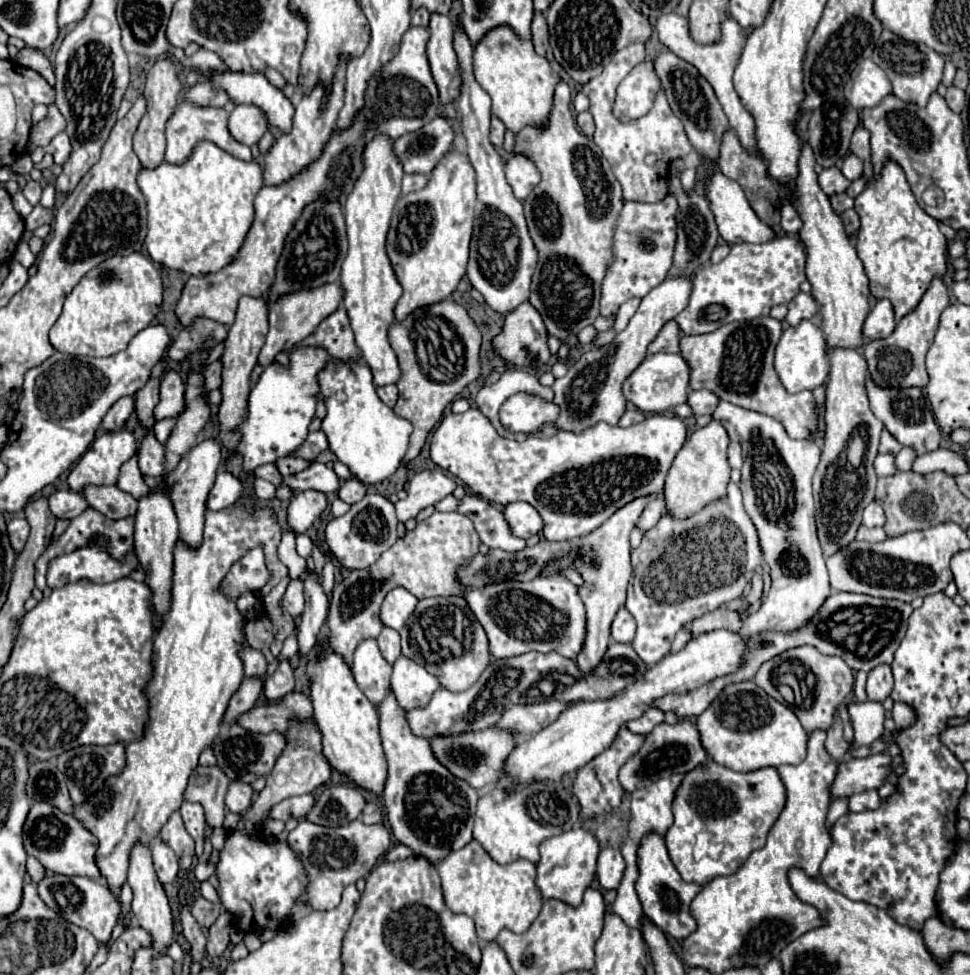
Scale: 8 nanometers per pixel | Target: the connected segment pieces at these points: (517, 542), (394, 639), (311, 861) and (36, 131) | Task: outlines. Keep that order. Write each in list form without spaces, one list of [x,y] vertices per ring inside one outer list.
[[[448,495],[434,507],[438,511],[458,511],[470,517],[476,533],[480,535],[480,541],[490,549],[504,549],[508,553],[516,553],[526,547],[524,539],[518,539],[510,533],[500,507],[492,505],[486,499],[480,499],[478,495],[466,495],[462,501],[456,501],[452,495]]]
[[[384,627],[376,641],[378,641],[380,653],[384,655],[384,659],[386,659],[390,665],[394,665],[394,661],[402,655],[402,653],[400,653],[400,635],[398,635],[398,631],[394,631],[394,629],[390,629],[390,627]]]
[[[300,819],[288,833],[288,843],[294,853],[302,857],[302,865],[310,877],[310,885],[306,885],[306,893],[302,893],[302,903],[314,911],[330,911],[340,903],[342,889],[366,877],[376,861],[388,851],[390,831],[382,825],[364,825],[360,819],[346,827],[322,827]]]
[[[50,105],[46,119],[34,125],[30,131],[30,151],[34,147],[48,147],[48,143],[64,129],[66,129],[66,119],[62,117],[56,105]]]

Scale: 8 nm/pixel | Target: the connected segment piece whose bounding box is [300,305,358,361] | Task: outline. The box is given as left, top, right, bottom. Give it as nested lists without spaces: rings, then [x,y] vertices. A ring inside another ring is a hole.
[[[342,305],[328,315],[316,331],[306,337],[300,346],[310,346],[314,349],[326,349],[332,357],[338,357],[342,361],[350,361],[358,357],[358,349],[354,345],[354,333],[350,329],[350,319],[346,317],[346,309]]]

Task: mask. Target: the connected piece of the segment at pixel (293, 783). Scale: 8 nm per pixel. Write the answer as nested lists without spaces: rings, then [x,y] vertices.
[[[296,723],[292,725],[290,733],[288,733],[288,745],[284,749],[284,753],[278,757],[274,769],[266,775],[266,787],[264,791],[260,791],[258,799],[254,801],[254,805],[242,815],[236,831],[238,833],[258,833],[262,821],[268,817],[268,811],[284,801],[286,797],[292,795],[302,795],[302,793],[312,793],[316,787],[324,785],[330,779],[330,771],[332,767],[326,765],[326,759],[322,755],[322,743],[320,743],[320,731],[316,725],[308,725],[308,723]]]

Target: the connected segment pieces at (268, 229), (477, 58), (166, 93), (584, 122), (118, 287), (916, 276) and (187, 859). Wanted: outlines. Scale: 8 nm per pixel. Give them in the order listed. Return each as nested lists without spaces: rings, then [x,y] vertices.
[[[410,27],[402,37],[400,53],[388,65],[384,65],[380,73],[376,73],[370,79],[366,91],[366,107],[356,115],[354,125],[348,131],[334,131],[322,157],[314,161],[306,171],[302,171],[300,175],[292,177],[290,181],[278,187],[260,189],[254,201],[256,217],[252,229],[248,231],[248,237],[234,263],[202,279],[190,277],[188,283],[184,285],[182,299],[176,305],[176,317],[182,327],[190,325],[194,317],[210,317],[212,321],[218,321],[222,325],[232,325],[238,299],[242,295],[266,297],[274,281],[274,271],[284,247],[284,239],[288,231],[294,227],[302,209],[320,197],[344,201],[346,195],[352,191],[352,185],[362,171],[364,145],[376,133],[386,133],[392,141],[396,141],[398,137],[412,133],[414,129],[422,129],[422,125],[428,125],[434,117],[440,115],[438,87],[432,79],[426,57],[428,39],[430,33],[426,27]]]
[[[508,27],[492,29],[474,47],[474,77],[492,99],[492,115],[502,119],[506,129],[510,129],[512,133],[520,133],[520,129],[524,129],[526,125],[538,125],[538,129],[542,129],[542,125],[546,125],[546,117],[550,117],[550,109],[552,109],[554,85],[558,85],[560,75],[550,67],[546,57],[540,57],[534,53],[532,41],[518,39],[514,35],[514,31]]]
[[[162,59],[158,63],[154,63],[154,67],[148,71],[146,77],[146,89],[144,89],[144,97],[146,97],[146,113],[140,121],[138,131],[134,133],[134,153],[138,155],[140,163],[144,169],[154,169],[154,165],[160,165],[164,161],[164,151],[166,151],[166,121],[170,119],[170,113],[174,113],[178,97],[180,97],[182,85],[176,77],[176,69],[174,63],[170,59]]]
[[[584,111],[584,113],[578,113],[578,117],[576,117],[576,123],[578,123],[580,131],[582,131],[586,137],[592,137],[592,135],[594,135],[594,119],[590,117],[590,113],[588,113],[588,111]]]
[[[130,253],[130,255],[114,255],[88,271],[80,283],[72,289],[72,293],[66,297],[64,311],[60,319],[50,329],[50,343],[60,353],[70,355],[88,355],[88,357],[110,357],[122,349],[142,331],[150,321],[156,317],[158,309],[162,305],[162,277],[160,271],[154,267],[154,263],[142,255],[142,253]]]
[[[894,161],[886,163],[882,177],[872,181],[856,199],[854,209],[860,215],[856,251],[870,279],[870,295],[892,301],[896,321],[918,307],[918,301],[934,277],[948,275],[948,245],[932,219],[914,199],[904,171]]]
[[[178,811],[172,813],[168,823],[160,829],[158,837],[166,845],[170,845],[170,849],[178,855],[180,869],[188,871],[188,867],[192,865],[192,859],[194,859],[194,849],[192,849],[194,843],[192,843],[192,837],[188,835],[188,831],[184,829],[184,823],[182,823],[182,817]]]

